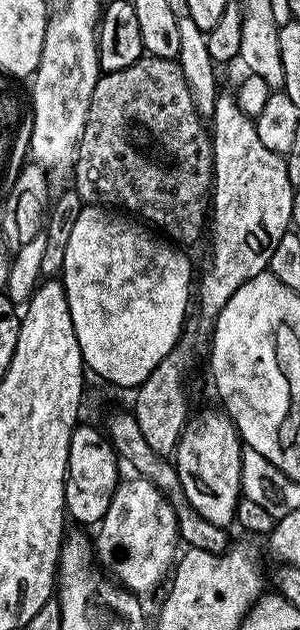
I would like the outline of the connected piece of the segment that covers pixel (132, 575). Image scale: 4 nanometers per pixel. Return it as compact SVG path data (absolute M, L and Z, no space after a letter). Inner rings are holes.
M130 477L122 479L114 490L93 545L98 565L120 586L142 595L143 586L147 590L162 587L172 573L177 561L175 544L180 543L180 536L174 508L163 492L145 477Z

